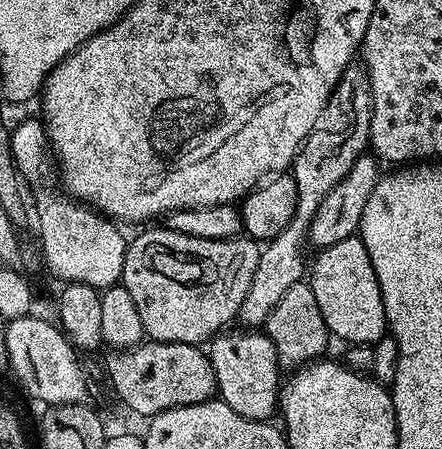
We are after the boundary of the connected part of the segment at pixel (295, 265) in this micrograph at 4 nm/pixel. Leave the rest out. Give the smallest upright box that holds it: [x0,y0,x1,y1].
[239,66,373,330]

